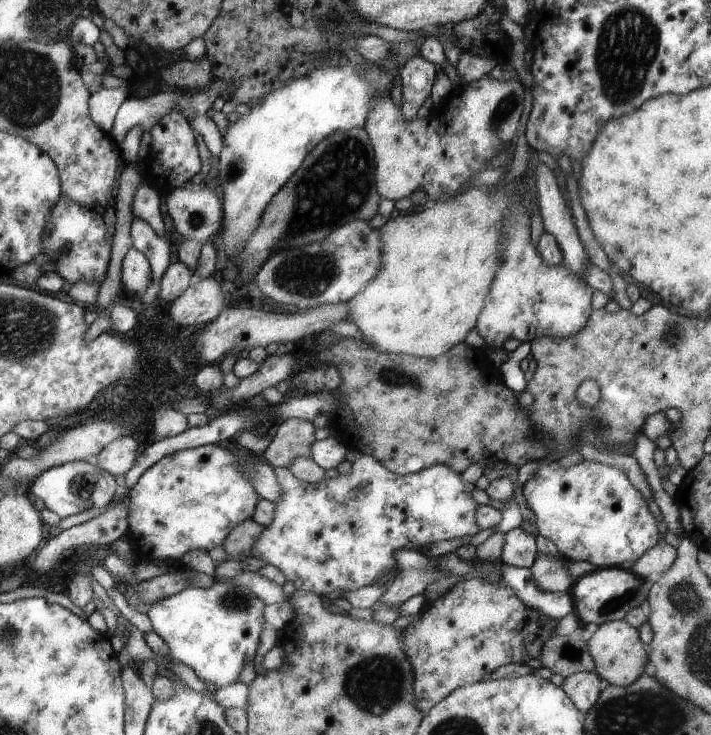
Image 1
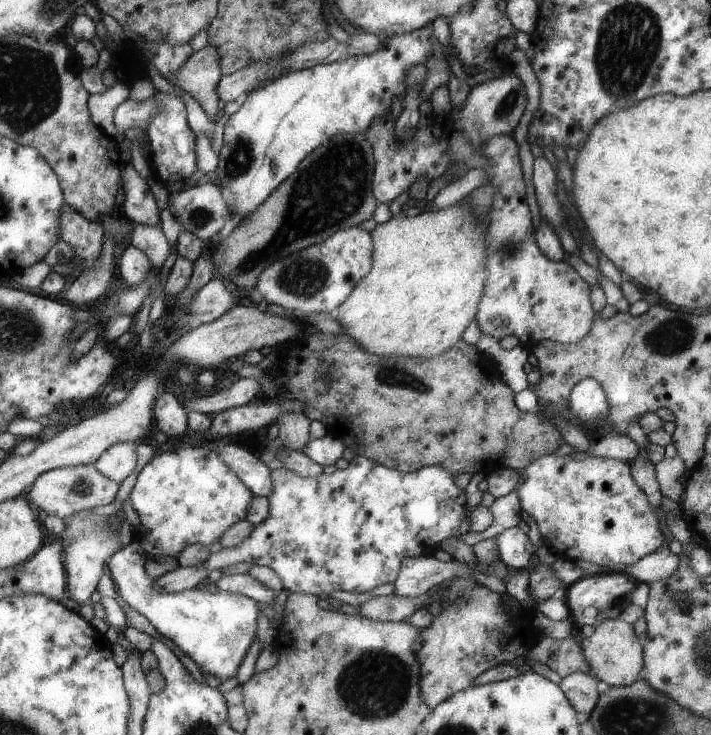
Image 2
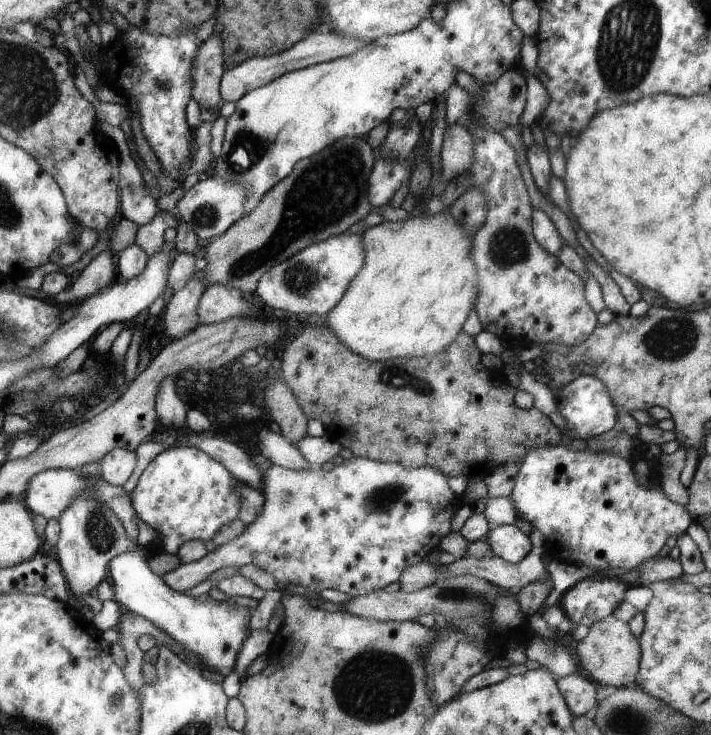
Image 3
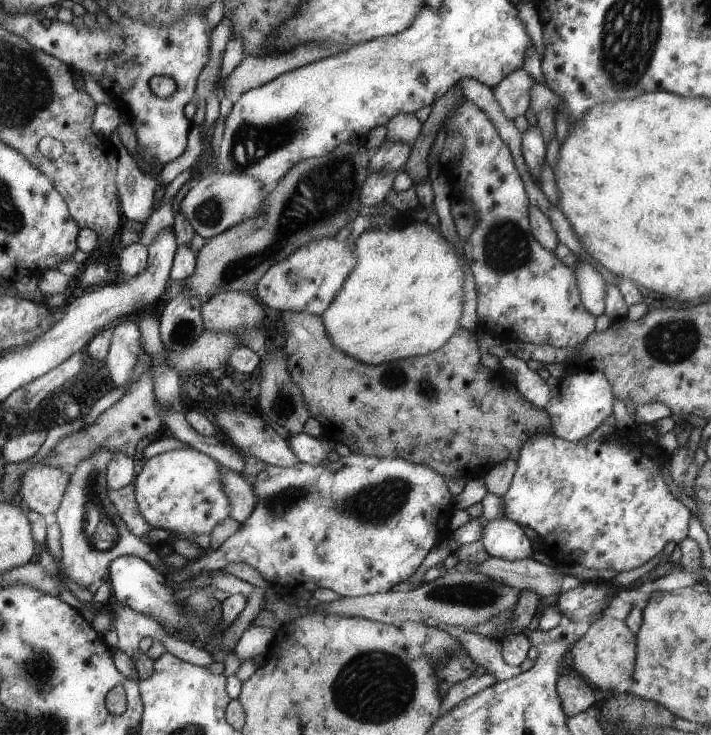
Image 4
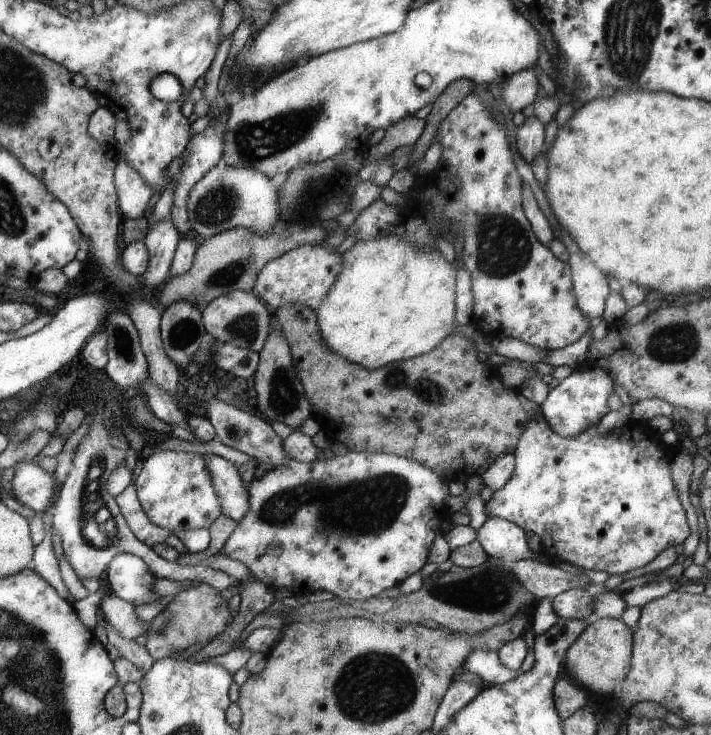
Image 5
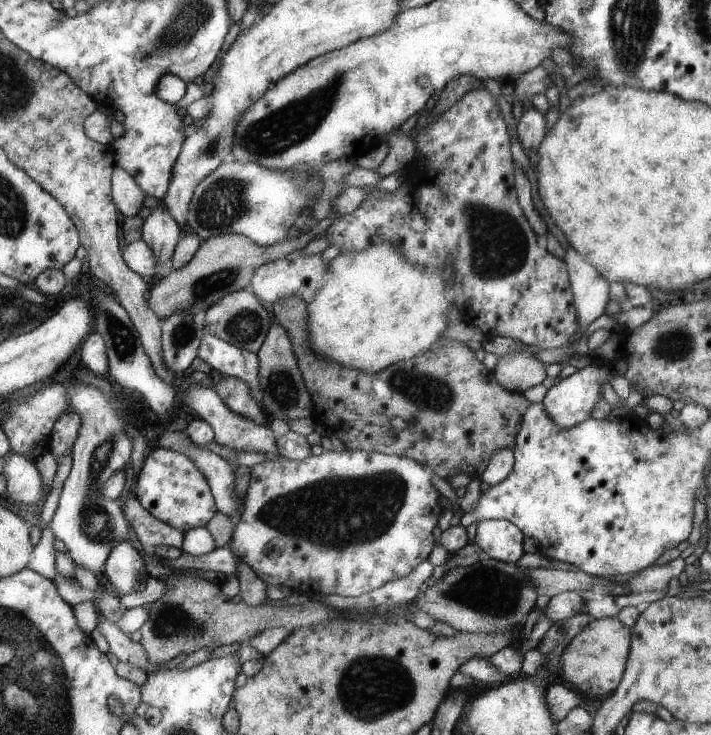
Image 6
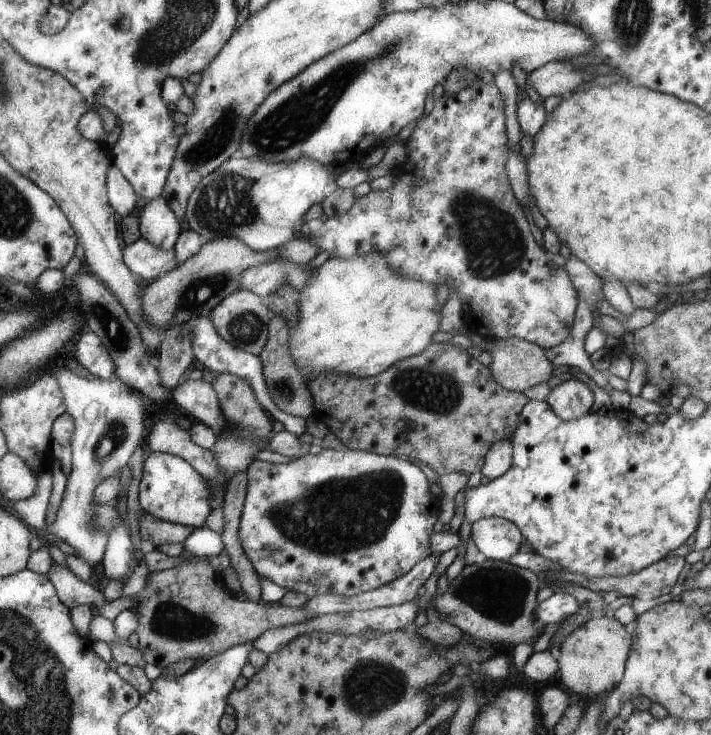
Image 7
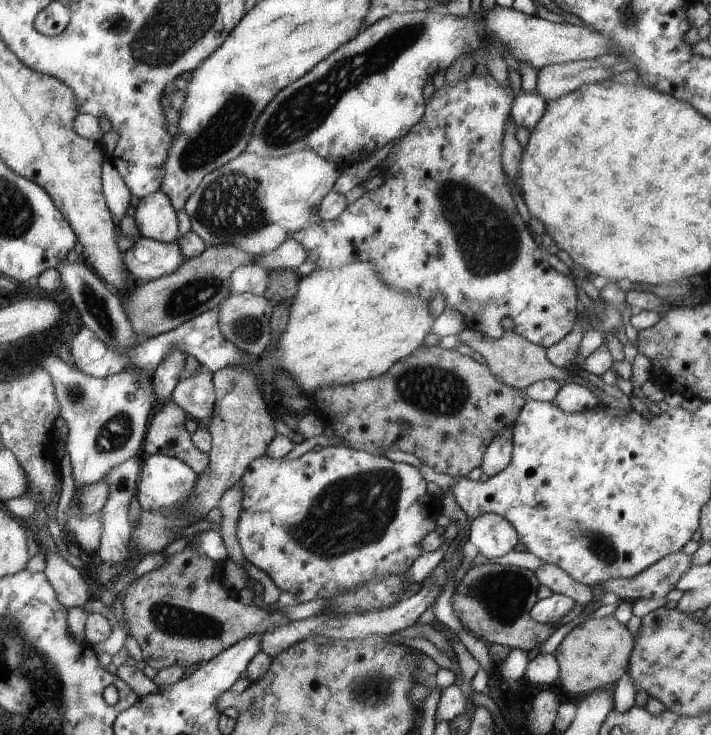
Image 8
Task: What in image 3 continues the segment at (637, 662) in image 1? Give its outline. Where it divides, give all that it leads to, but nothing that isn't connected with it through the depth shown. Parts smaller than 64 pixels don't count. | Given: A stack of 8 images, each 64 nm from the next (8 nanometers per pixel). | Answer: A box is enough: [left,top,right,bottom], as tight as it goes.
[573,615,641,686]

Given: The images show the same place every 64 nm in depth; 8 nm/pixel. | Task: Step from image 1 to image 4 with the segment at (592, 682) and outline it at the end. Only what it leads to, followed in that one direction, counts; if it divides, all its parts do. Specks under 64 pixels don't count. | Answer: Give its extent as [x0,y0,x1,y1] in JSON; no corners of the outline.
[557,675,594,718]

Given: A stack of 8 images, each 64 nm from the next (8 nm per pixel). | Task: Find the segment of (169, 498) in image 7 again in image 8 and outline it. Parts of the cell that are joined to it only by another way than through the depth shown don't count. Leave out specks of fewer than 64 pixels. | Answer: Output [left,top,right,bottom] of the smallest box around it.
[136,454,198,511]

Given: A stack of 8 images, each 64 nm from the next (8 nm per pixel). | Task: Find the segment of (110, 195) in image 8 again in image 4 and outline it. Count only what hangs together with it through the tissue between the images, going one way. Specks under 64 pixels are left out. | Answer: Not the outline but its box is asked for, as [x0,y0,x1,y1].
[109,128,158,225]

